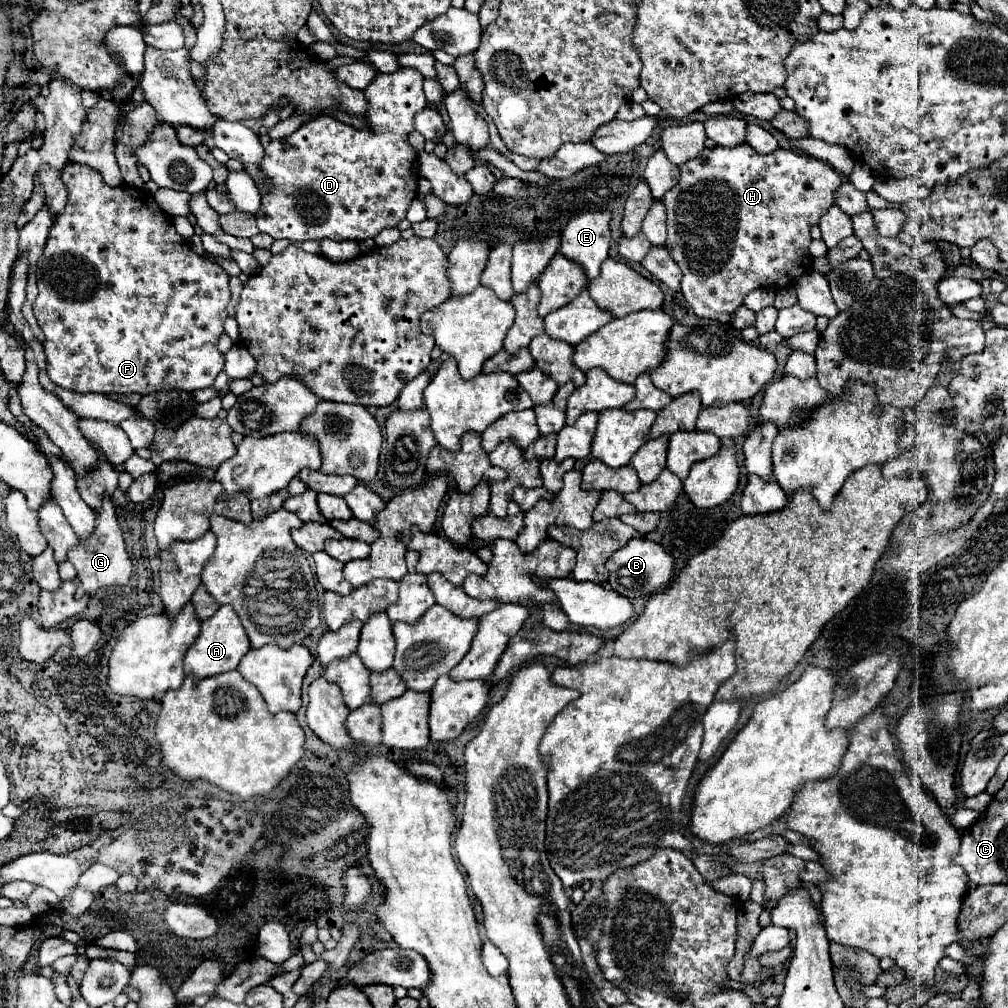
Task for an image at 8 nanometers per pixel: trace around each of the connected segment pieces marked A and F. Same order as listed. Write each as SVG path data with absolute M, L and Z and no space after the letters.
M232 604L220 606L220 610L214 616L210 616L208 620L202 622L202 634L190 646L190 650L186 652L184 672L192 674L196 680L202 680L202 678L208 678L208 676L216 676L216 674L224 674L224 672L236 670L240 660L242 660L242 656L248 650L250 650L248 634L244 630L244 626L240 624L240 618L236 616Z
M68 162L62 170L62 180L68 186L68 202L64 212L56 216L54 226L48 234L46 246L42 256L36 264L36 282L38 282L38 296L34 300L34 316L38 320L38 326L44 332L44 352L48 360L48 376L54 384L74 390L74 392L118 392L118 394L152 394L158 390L198 390L208 388L216 380L218 372L224 370L224 356L218 352L216 344L220 334L224 334L224 320L226 320L226 306L230 300L230 288L228 288L228 274L214 262L206 260L204 256L198 256L190 250L190 244L174 230L172 218L160 210L154 196L146 190L122 184L122 186L108 186L102 182L102 176L92 170L90 166L72 164Z

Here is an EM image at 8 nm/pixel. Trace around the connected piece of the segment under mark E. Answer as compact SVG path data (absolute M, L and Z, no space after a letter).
M584 212L572 218L562 232L560 252L578 262L588 280L600 274L600 264L608 258L610 250L610 212Z

